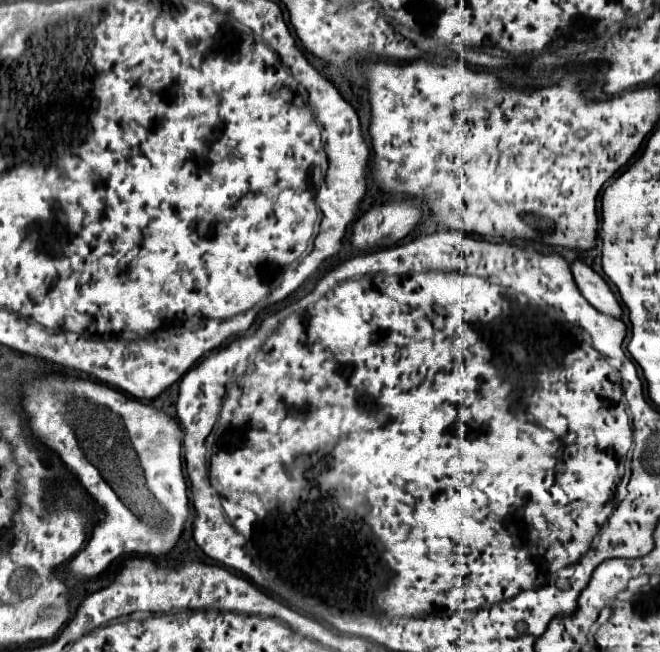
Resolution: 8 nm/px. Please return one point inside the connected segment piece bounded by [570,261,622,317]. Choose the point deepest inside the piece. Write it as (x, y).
(593, 288)

